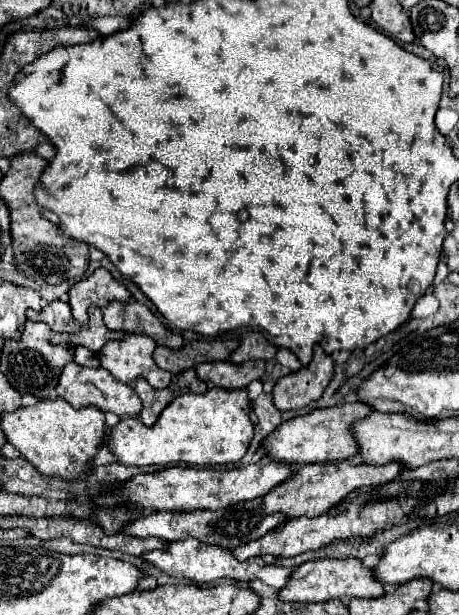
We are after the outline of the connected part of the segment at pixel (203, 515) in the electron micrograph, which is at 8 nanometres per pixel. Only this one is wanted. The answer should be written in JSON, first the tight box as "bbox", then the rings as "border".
{"bbox":[122,498,286,550],"border":[[[262,498],[250,500],[250,502],[238,502],[230,508],[224,510],[198,510],[198,512],[152,512],[144,516],[142,520],[134,520],[134,524],[126,524],[122,528],[124,534],[138,536],[138,538],[148,538],[156,536],[166,542],[176,542],[184,538],[198,538],[204,544],[216,544],[220,548],[234,550],[250,540],[256,540],[270,530],[276,530],[280,524],[286,522],[286,516],[282,512],[266,512],[262,506]]]}

